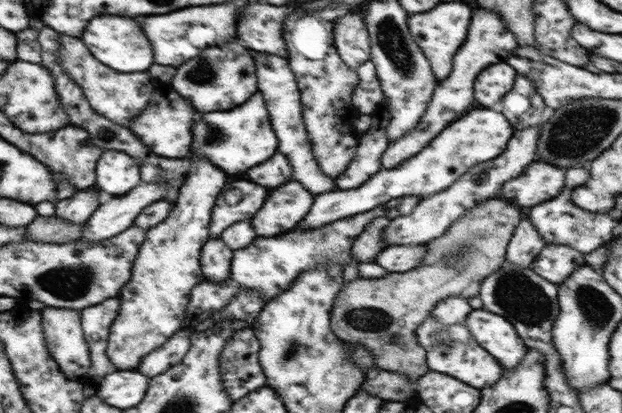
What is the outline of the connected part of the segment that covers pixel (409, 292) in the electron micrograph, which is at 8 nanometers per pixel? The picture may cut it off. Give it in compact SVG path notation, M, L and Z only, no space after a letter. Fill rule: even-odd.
M505 199L477 203L477 207L465 211L465 215L447 227L445 235L423 244L426 255L419 269L407 271L401 277L391 273L383 279L349 281L339 291L330 312L333 333L344 343L365 347L380 370L407 374L416 385L429 370L426 351L416 339L417 327L428 319L436 303L441 300L449 296L469 298L480 295L482 282L495 274L506 261L508 242L524 214L524 209ZM483 209L485 219L495 221L495 229L499 233L495 241L491 241L491 229L485 229L483 225Z

